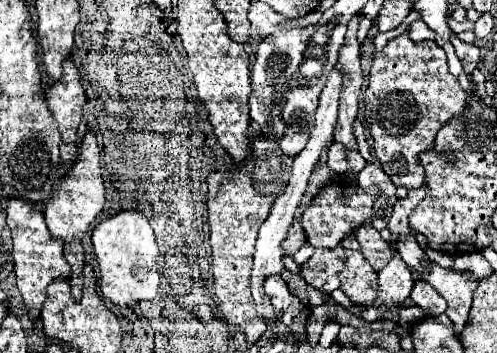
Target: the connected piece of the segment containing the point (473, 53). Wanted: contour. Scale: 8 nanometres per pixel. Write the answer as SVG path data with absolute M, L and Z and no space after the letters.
M455 36L451 42L453 42L455 52L457 52L457 56L459 56L461 64L463 64L463 70L471 76L473 70L477 68L477 64L479 64L479 60L481 60L479 48L477 48L475 44L465 44L465 42L461 42L457 36Z

